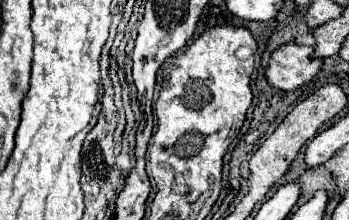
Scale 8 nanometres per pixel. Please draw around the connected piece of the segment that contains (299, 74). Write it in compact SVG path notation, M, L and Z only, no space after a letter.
M283 44L271 54L265 78L277 90L295 90L301 84L311 82L321 64L323 60L313 56L313 48Z

